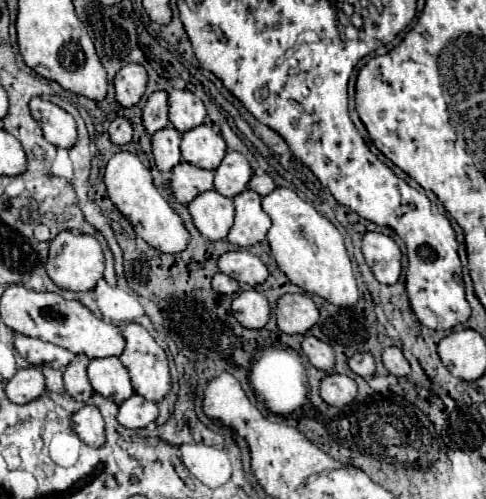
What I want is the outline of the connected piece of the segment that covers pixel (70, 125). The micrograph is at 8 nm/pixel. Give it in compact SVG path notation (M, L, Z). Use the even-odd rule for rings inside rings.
M33 98L29 102L29 110L33 120L41 126L43 136L57 148L71 148L77 140L77 126L69 112L55 106L53 102L45 102L41 98Z

